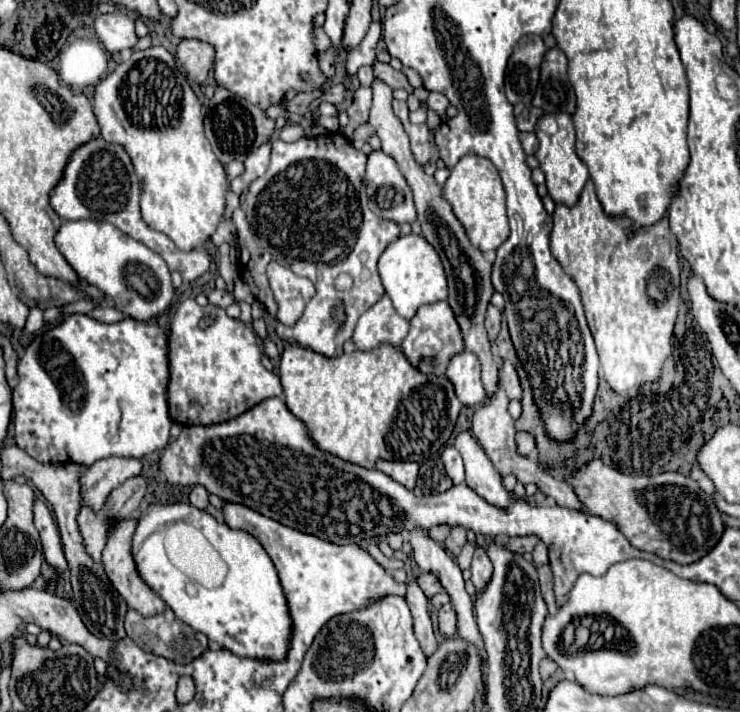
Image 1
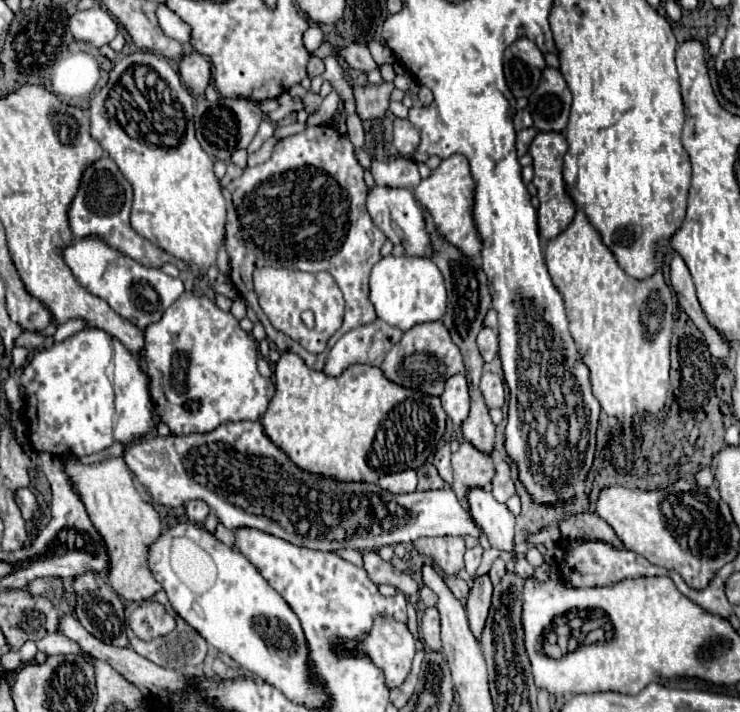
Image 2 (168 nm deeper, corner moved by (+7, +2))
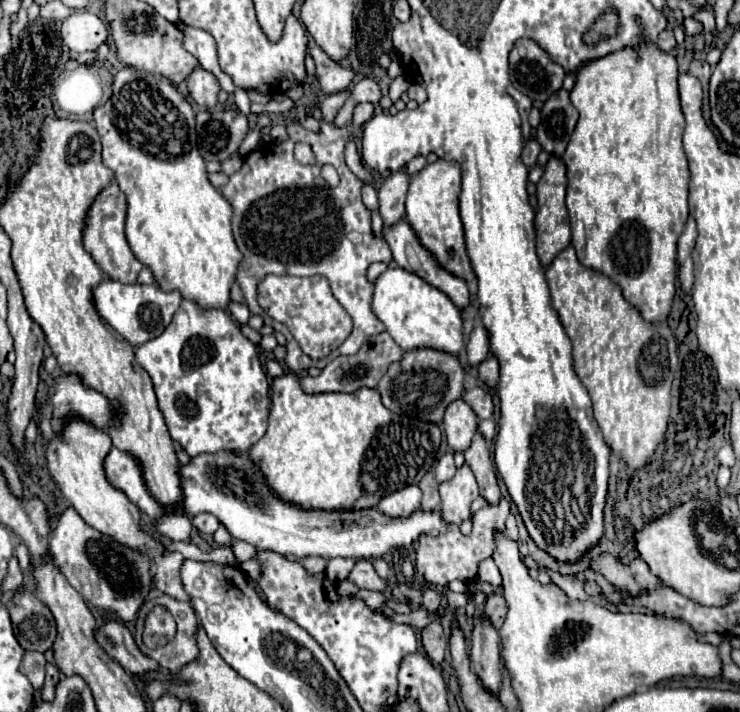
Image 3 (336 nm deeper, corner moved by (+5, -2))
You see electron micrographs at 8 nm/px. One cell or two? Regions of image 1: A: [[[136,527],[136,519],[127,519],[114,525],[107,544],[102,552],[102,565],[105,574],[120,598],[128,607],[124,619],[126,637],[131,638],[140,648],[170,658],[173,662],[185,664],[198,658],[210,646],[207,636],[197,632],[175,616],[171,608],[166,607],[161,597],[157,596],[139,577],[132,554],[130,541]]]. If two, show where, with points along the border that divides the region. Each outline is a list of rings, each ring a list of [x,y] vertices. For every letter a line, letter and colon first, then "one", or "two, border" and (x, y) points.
A: two, border (128, 609), (134, 609), (138, 613), (147, 616), (160, 613), (166, 609)

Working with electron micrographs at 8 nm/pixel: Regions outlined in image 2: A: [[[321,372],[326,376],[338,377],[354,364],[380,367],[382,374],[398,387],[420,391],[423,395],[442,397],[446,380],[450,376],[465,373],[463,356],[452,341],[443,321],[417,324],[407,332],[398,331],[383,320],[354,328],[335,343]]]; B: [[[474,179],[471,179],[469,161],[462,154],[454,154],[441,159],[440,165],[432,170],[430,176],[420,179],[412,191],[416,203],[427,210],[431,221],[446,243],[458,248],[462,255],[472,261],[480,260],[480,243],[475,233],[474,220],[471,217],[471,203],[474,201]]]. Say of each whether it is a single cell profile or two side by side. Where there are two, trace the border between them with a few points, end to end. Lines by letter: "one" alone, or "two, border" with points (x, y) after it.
A: two, border (403, 333), (399, 340), (385, 354), (380, 366)
B: one

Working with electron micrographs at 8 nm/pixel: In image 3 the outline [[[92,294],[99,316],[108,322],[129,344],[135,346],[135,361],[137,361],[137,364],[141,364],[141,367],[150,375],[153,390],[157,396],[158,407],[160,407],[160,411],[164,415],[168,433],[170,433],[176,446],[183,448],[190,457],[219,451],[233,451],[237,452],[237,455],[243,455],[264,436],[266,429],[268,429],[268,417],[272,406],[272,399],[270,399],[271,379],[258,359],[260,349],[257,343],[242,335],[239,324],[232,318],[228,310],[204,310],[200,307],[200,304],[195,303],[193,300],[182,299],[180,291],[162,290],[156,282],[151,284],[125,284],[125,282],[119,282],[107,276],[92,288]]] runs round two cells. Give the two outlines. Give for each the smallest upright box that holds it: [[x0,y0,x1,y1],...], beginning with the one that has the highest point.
[[92,276,183,347],[135,299,272,457]]

